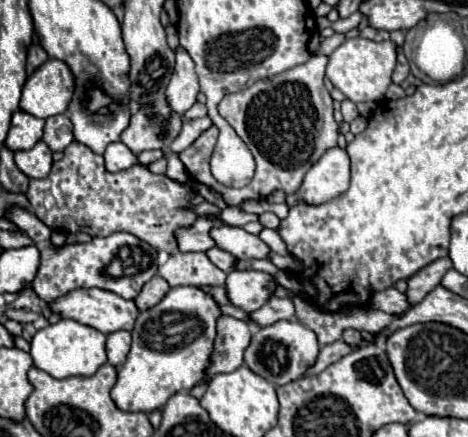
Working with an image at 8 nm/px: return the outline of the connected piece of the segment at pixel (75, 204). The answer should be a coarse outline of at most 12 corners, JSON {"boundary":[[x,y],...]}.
{"boundary":[[77,141],[31,211],[53,231],[127,231],[177,251],[195,191],[141,163],[109,173]]}

